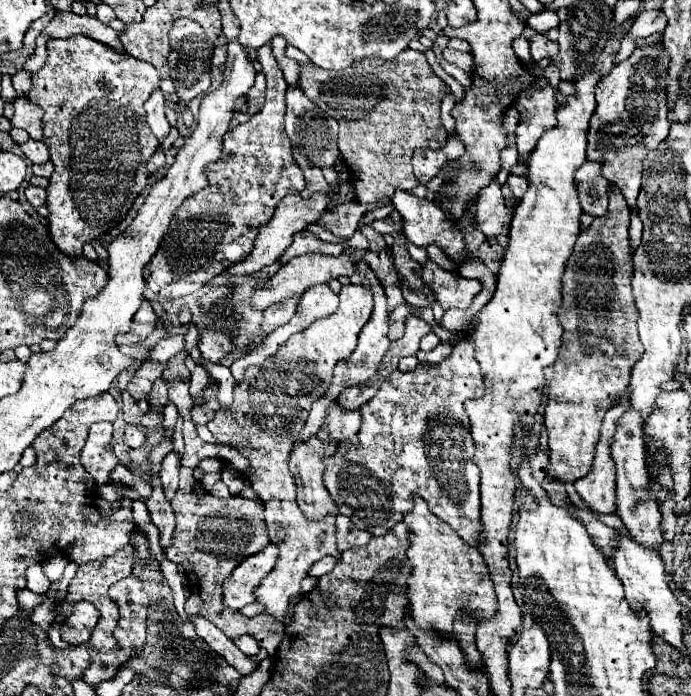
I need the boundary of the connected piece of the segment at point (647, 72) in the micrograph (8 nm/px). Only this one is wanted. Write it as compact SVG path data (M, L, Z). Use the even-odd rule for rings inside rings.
M663 42L639 46L595 86L597 108L589 126L587 160L601 162L603 176L623 192L629 208L635 208L637 202L645 156L657 150L669 134L667 68L669 52Z

